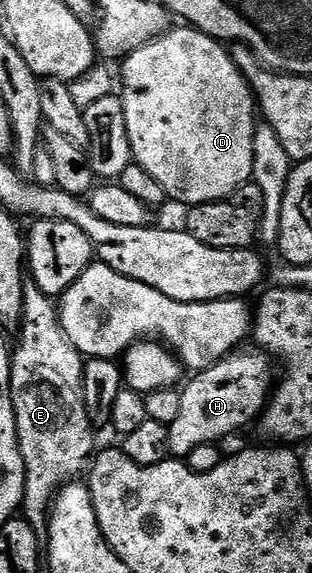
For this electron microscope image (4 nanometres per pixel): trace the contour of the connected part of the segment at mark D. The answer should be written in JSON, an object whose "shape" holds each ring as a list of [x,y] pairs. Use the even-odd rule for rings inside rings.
{"shape":[[[191,27],[180,28],[184,29],[173,28],[156,41],[150,42],[146,47],[142,47],[131,53],[130,56],[123,58],[124,93],[122,92],[122,100],[126,111],[126,131],[130,139],[135,164],[146,167],[146,171],[150,171],[150,175],[154,175],[154,179],[158,179],[158,183],[162,183],[162,187],[168,192],[169,198],[173,202],[175,200],[181,201],[184,207],[191,207],[226,199],[232,193],[238,192],[243,185],[252,181],[254,135],[258,124],[258,106],[256,104],[256,94],[253,93],[251,85],[244,78],[244,72],[236,66],[236,61],[229,50],[216,38],[208,37],[198,29]]]}

